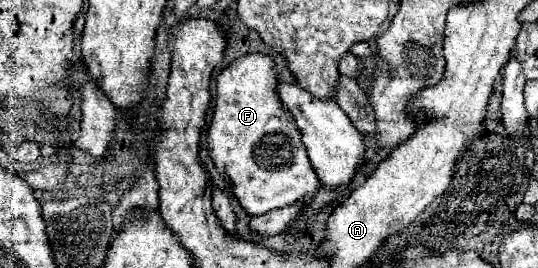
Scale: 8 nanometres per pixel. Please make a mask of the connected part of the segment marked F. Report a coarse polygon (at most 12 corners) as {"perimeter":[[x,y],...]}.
{"perimeter":[[267,54],[217,76],[211,158],[259,216],[321,182]]}

